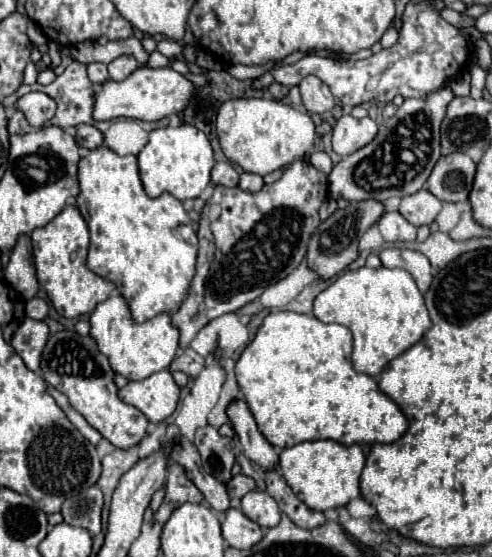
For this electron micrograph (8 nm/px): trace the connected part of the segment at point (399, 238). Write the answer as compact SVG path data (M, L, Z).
M385 212L377 222L377 228L385 242L413 242L417 234L417 228L411 226L399 212Z

